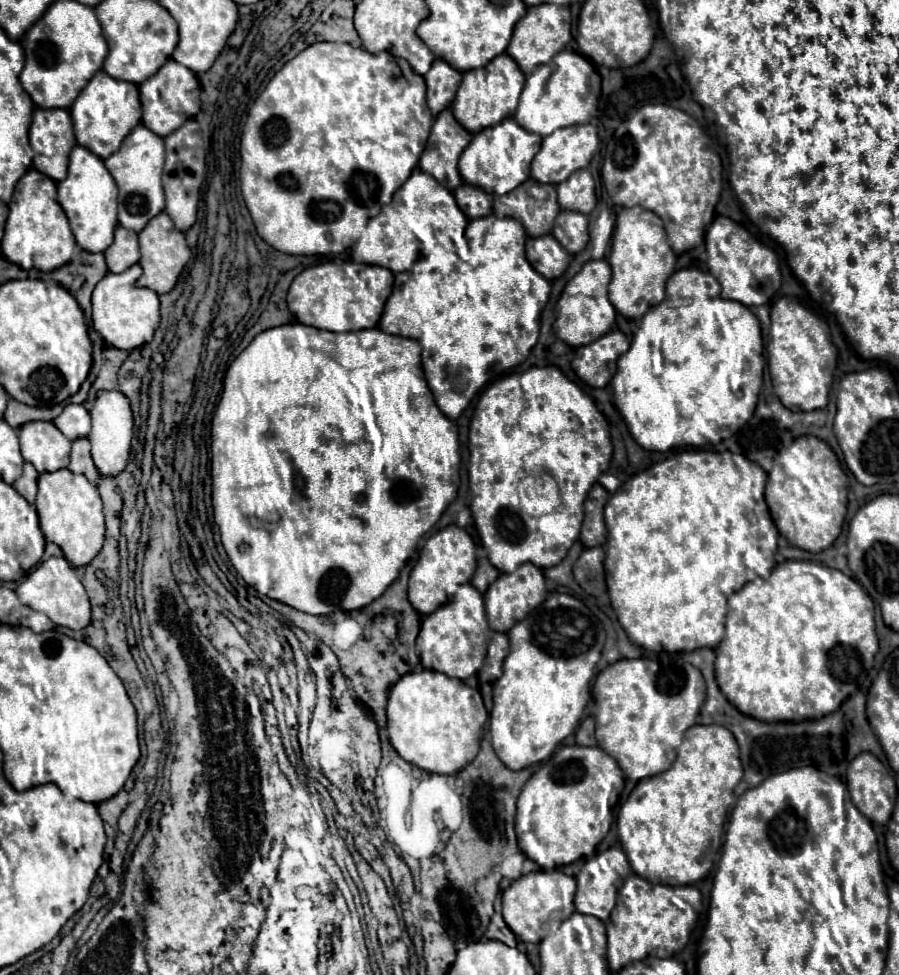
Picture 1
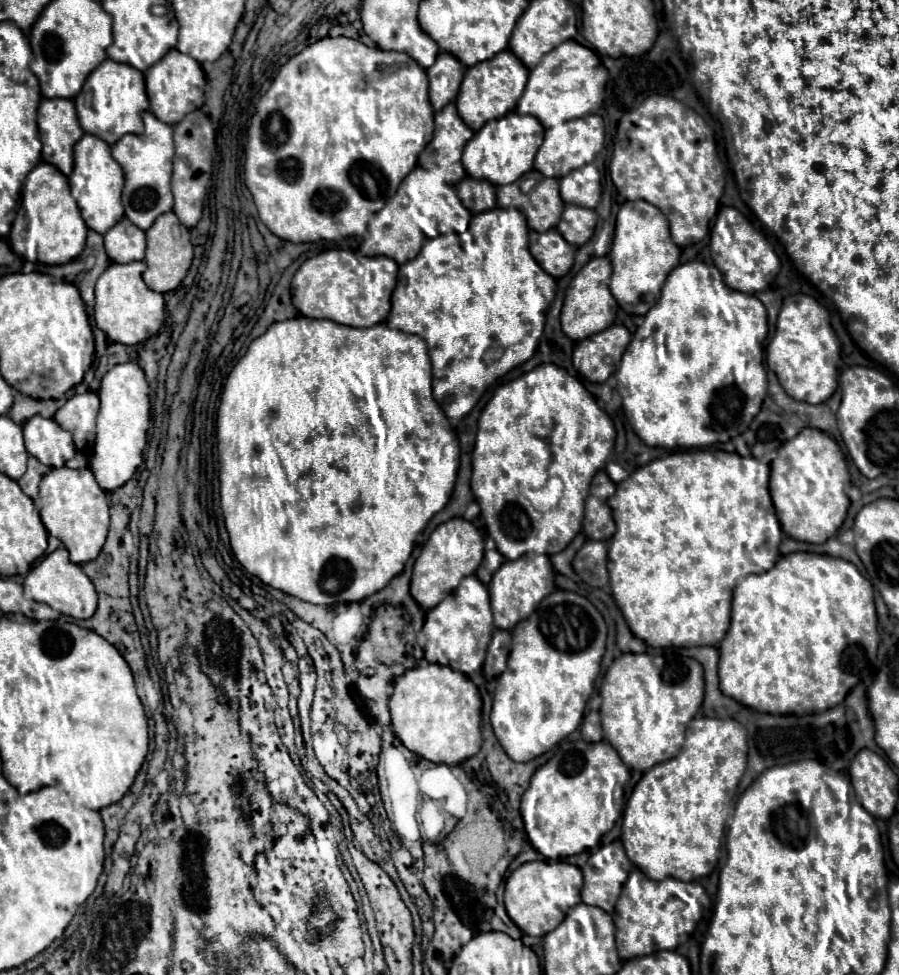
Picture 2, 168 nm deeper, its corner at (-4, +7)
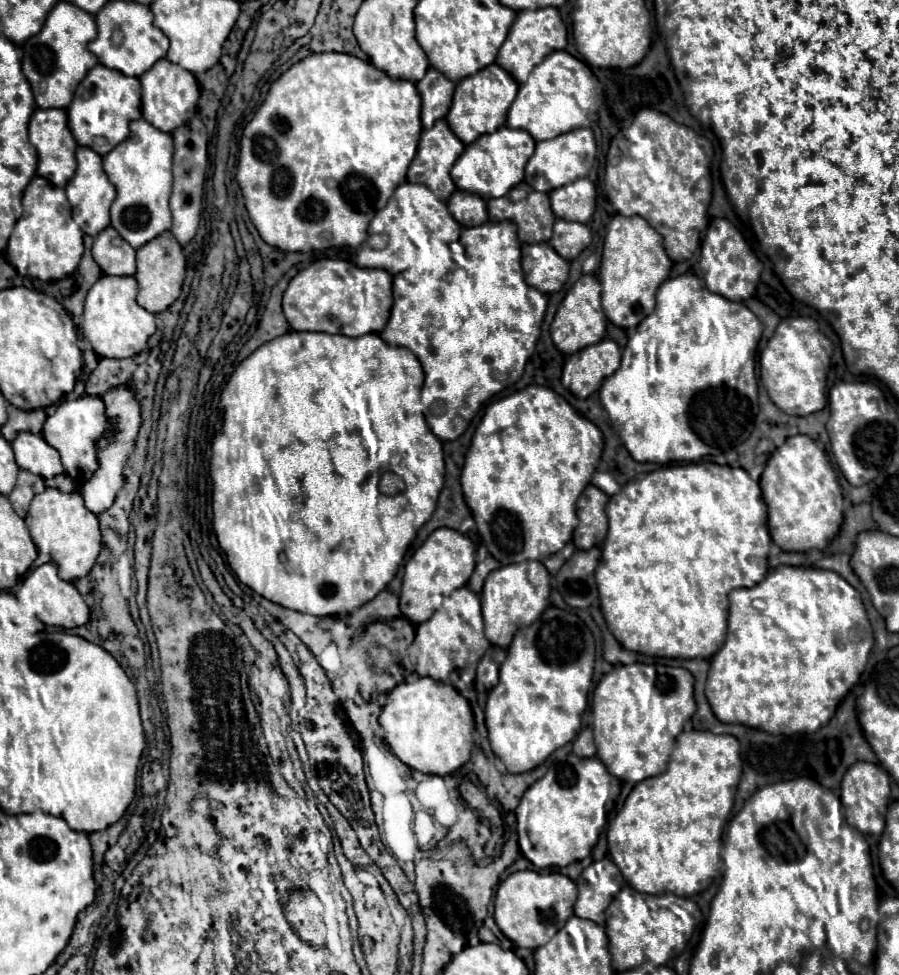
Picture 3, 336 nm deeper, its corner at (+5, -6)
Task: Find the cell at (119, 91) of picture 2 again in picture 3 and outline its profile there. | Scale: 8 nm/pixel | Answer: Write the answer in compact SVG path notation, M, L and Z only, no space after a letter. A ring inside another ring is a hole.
M97 64L77 86L73 102L67 108L69 130L79 146L87 146L97 154L111 152L129 136L129 124L141 118L141 86L139 78L129 78L117 70Z

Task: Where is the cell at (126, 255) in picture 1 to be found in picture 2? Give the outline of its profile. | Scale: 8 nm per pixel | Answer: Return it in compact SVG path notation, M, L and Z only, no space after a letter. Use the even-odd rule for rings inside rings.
M122 217L104 233L104 247L114 263L130 263L144 259L146 235L130 219Z

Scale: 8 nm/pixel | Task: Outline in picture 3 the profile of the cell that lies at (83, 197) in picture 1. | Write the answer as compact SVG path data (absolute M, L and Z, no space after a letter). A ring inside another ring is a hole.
M79 146L75 158L77 158L77 172L69 180L65 192L67 192L67 198L73 208L73 220L79 224L79 228L85 234L97 236L99 232L103 232L109 226L109 208L115 198L115 186L109 182L107 174L103 172L101 156L97 152L93 152L91 148Z

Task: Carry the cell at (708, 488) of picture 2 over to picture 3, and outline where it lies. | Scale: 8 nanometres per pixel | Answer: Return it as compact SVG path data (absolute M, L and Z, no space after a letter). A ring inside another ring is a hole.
M671 464L667 468L649 472L639 480L627 482L621 492L609 498L605 506L609 518L609 532L603 544L603 558L595 570L601 612L607 620L613 636L623 644L623 648L657 658L705 658L709 660L723 644L727 632L728 594L733 588L753 588L765 578L768 570L768 554L772 545L769 528L767 528L767 508L761 496L759 482L755 482L743 468L719 466L719 464Z

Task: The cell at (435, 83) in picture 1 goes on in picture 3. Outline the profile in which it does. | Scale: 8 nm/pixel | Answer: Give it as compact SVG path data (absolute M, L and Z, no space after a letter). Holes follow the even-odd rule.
M429 68L425 78L417 82L417 92L421 94L421 122L423 128L431 128L435 120L445 118L449 112L449 104L453 98L455 84L447 80L435 68Z

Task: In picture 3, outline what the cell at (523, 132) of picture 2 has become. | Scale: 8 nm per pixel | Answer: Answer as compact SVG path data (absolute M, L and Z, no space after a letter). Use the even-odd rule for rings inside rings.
M509 126L499 128L493 134L479 136L473 144L465 148L465 152L457 158L457 164L453 164L453 182L459 190L473 192L481 198L501 198L509 194L511 188L523 182L525 176L525 164L531 158L535 150L535 140L525 130L515 130Z

